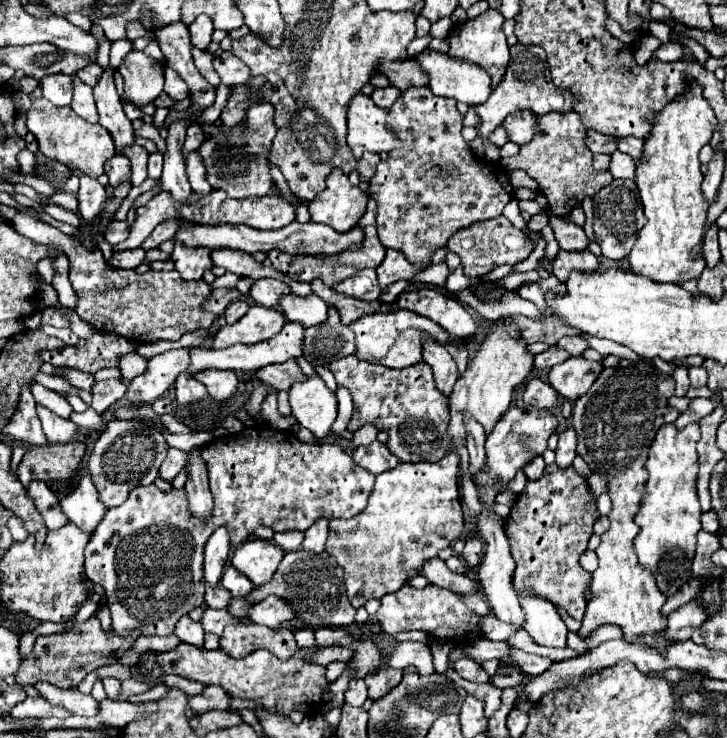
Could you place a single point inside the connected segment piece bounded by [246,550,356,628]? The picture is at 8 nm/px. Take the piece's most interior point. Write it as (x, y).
(311, 583)

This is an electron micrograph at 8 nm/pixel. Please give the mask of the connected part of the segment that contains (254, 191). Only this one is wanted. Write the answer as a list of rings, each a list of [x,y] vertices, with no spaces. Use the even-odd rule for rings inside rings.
[[[256,102],[246,110],[246,118],[242,122],[238,122],[234,128],[226,128],[226,124],[212,122],[212,124],[200,124],[200,128],[210,134],[210,138],[206,138],[202,142],[202,146],[198,148],[198,154],[206,166],[206,180],[214,190],[224,190],[230,198],[248,198],[248,196],[270,196],[272,188],[276,186],[270,174],[270,144],[276,136],[276,124],[274,124],[274,108],[270,108],[270,104],[266,102]]]

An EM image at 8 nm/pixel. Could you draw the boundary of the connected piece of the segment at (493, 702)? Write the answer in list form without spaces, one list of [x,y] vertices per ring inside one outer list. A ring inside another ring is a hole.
[[[450,662],[450,668],[448,668],[448,678],[450,678],[452,682],[456,682],[457,686],[464,688],[468,694],[474,694],[476,698],[480,698],[480,700],[484,702],[484,712],[487,718],[499,708],[502,690],[495,687],[492,683],[476,684],[462,680],[462,678],[452,670],[452,662]]]

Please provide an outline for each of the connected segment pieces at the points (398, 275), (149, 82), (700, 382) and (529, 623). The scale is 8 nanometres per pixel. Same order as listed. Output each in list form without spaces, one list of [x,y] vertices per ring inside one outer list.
[[[388,248],[384,262],[378,266],[376,272],[378,272],[380,288],[384,290],[398,280],[412,280],[420,270],[422,268],[418,268],[416,264],[410,264],[410,260],[406,260],[406,256],[402,256],[402,252]]]
[[[132,48],[118,66],[118,72],[124,78],[124,98],[136,106],[150,104],[162,92],[162,66],[142,50]]]
[[[692,366],[688,368],[688,374],[690,374],[690,382],[692,382],[692,388],[702,388],[706,386],[706,368],[704,366]]]
[[[524,588],[520,594],[520,608],[524,612],[524,630],[532,636],[536,644],[564,648],[568,628],[558,616],[554,604],[534,596],[530,588]]]

